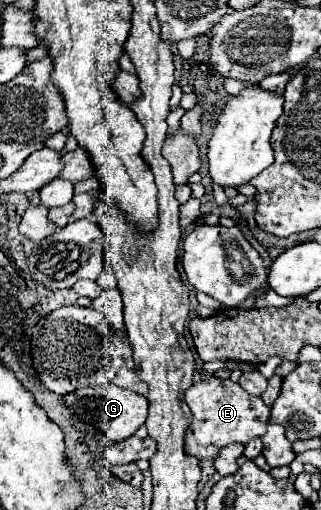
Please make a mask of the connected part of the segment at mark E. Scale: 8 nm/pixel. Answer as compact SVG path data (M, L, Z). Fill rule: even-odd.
M207 378L195 382L187 388L183 396L185 404L191 408L193 420L185 432L185 452L199 460L213 460L217 452L229 444L247 444L259 438L269 424L269 408L259 396L247 394L237 382Z

